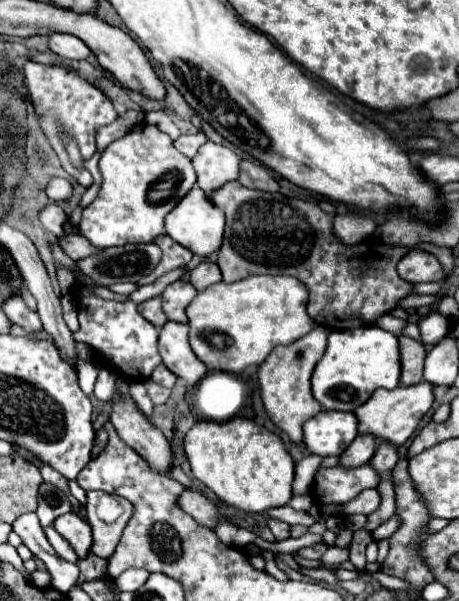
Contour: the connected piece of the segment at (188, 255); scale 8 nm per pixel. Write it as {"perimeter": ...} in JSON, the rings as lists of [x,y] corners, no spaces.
{"perimeter":[[[162,236],[162,238],[156,238],[154,242],[158,242],[158,246],[162,246],[164,250],[164,258],[162,262],[158,264],[158,270],[154,270],[154,274],[142,278],[142,282],[138,284],[150,284],[154,282],[156,278],[160,278],[162,274],[178,268],[178,266],[186,266],[190,260],[192,260],[192,252],[186,250],[184,246],[180,246],[178,242],[174,242],[170,236]]]}

